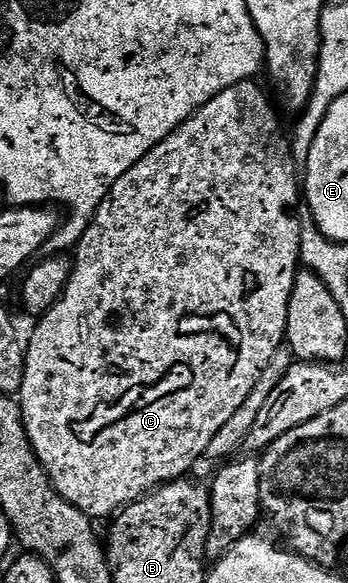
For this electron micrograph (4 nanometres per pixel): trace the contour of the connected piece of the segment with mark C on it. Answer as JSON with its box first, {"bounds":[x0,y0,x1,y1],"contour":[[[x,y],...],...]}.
{"bounds":[17,81,304,520],"contour":[[[255,81],[238,83],[213,96],[198,113],[189,116],[173,134],[165,137],[165,141],[145,153],[129,173],[116,179],[111,192],[95,210],[87,231],[73,248],[75,259],[62,297],[36,322],[39,324],[31,340],[25,343],[23,384],[17,402],[23,413],[27,440],[55,494],[92,520],[114,516],[156,487],[184,478],[187,470],[204,458],[206,447],[217,431],[249,397],[269,357],[284,346],[289,297],[301,267],[299,246],[304,224],[295,216],[295,210],[301,207],[301,179],[298,174],[295,176],[292,144],[287,135],[283,136],[279,119],[257,84]]]}

